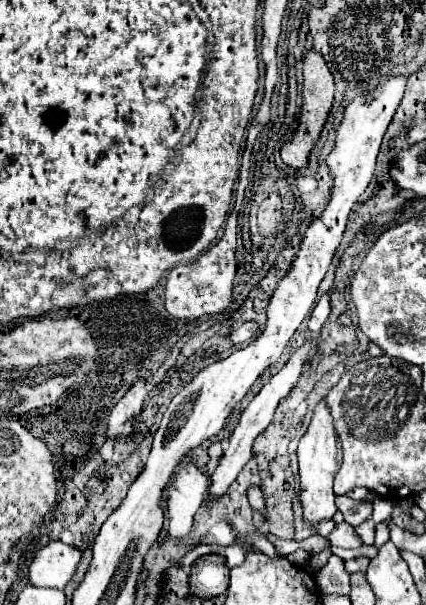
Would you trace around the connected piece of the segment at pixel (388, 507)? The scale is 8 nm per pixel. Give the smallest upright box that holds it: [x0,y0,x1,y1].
[371,497,393,523]

